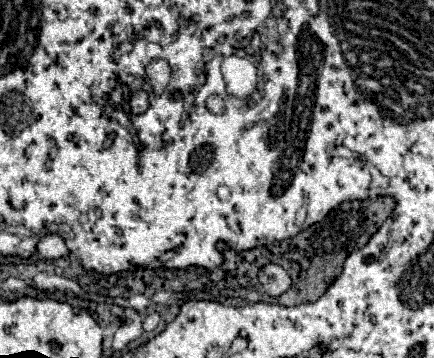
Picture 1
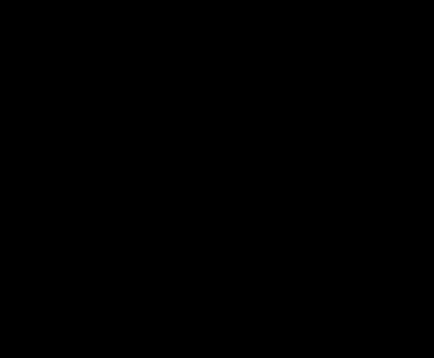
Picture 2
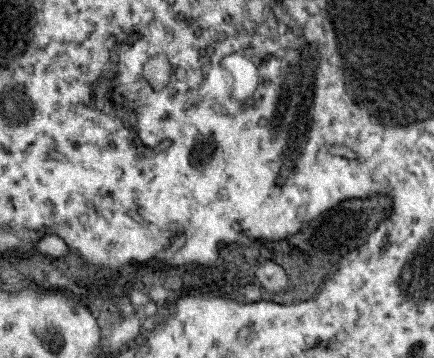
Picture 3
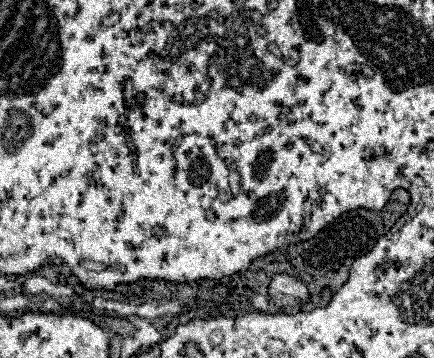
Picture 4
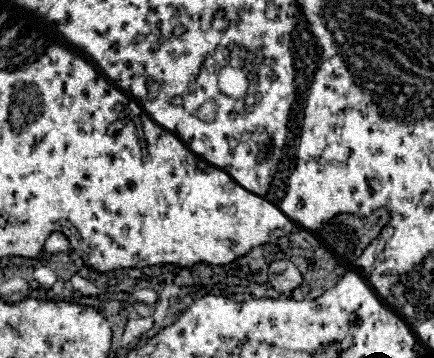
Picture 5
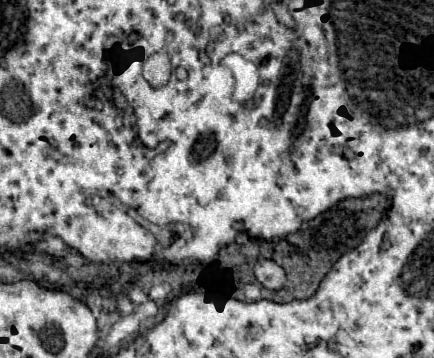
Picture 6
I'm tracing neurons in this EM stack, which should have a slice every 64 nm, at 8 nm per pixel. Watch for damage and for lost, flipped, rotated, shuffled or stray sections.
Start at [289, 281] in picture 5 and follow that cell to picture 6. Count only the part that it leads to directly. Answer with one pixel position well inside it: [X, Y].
[271, 275]

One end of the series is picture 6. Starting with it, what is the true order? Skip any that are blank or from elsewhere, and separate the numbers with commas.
6, 3, 1, 5, 4

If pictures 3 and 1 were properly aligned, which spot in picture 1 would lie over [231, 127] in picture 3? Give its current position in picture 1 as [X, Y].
[231, 127]

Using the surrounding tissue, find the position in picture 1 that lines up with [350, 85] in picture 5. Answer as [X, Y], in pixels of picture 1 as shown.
[354, 79]

